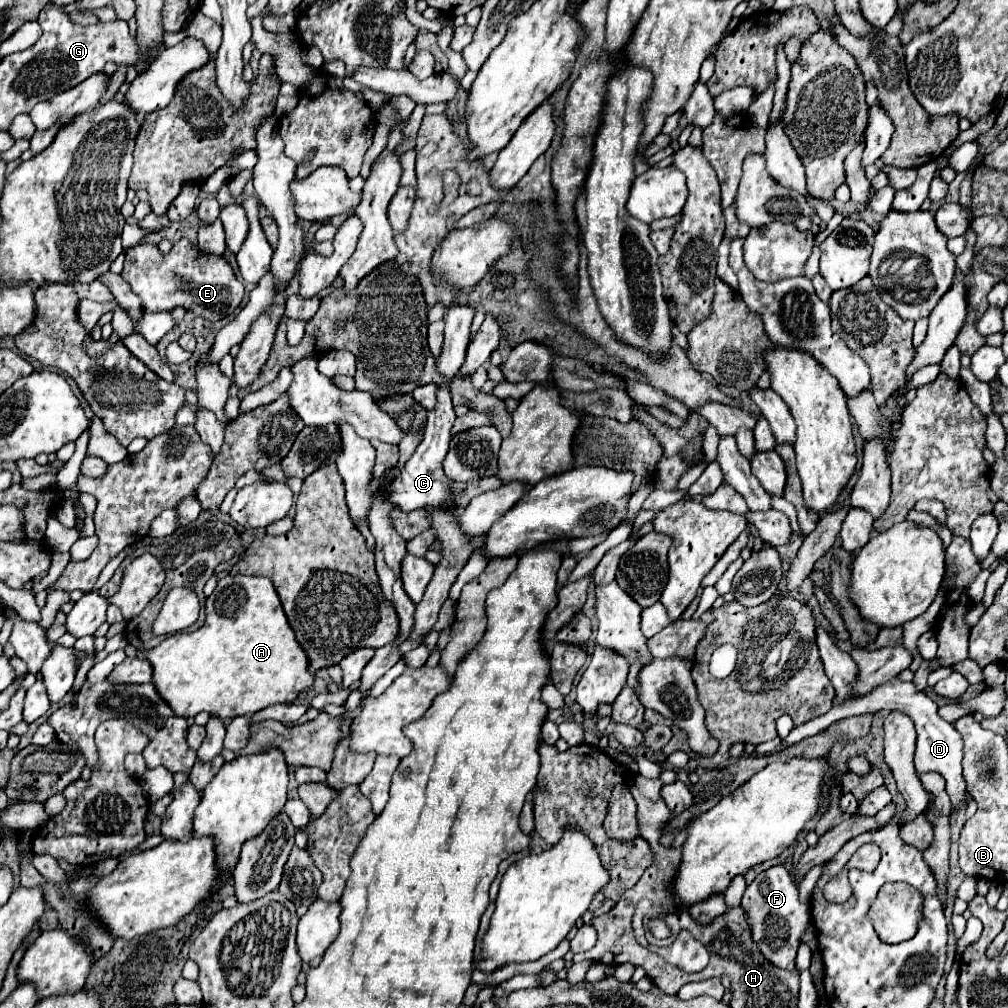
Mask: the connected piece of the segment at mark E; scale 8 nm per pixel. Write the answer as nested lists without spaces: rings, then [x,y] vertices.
[[[178,240],[168,254],[162,254],[154,244],[140,244],[126,252],[122,278],[130,284],[146,306],[146,312],[172,310],[184,306],[196,316],[218,322],[230,316],[244,300],[244,286],[236,280],[230,264],[218,256],[206,256],[188,240]]]

